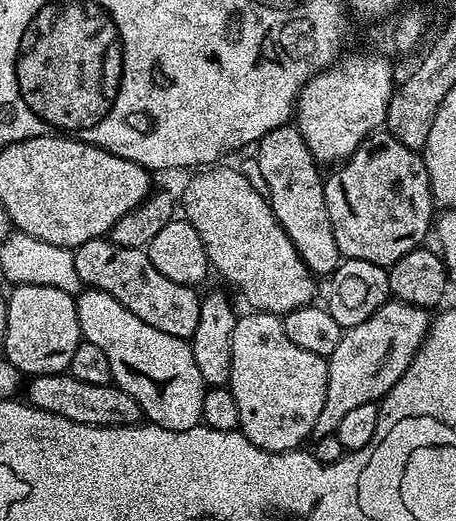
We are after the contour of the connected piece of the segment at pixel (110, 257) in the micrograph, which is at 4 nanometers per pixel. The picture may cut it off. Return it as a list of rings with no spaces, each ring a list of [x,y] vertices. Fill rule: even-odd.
[[[102,237],[86,240],[86,244],[75,247],[72,254],[78,276],[85,287],[106,291],[118,300],[118,304],[122,304],[122,308],[134,312],[138,320],[146,320],[146,324],[150,324],[150,328],[158,328],[158,332],[191,339],[194,328],[198,328],[201,295],[193,287],[162,276],[162,272],[154,268],[147,249],[122,248]]]

